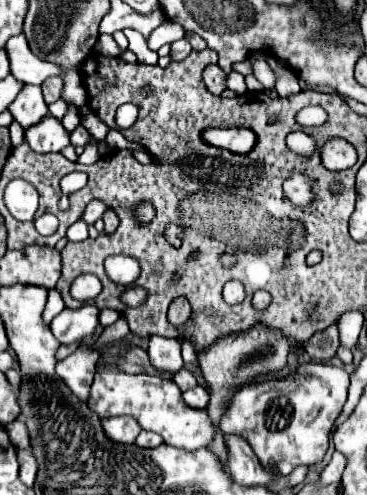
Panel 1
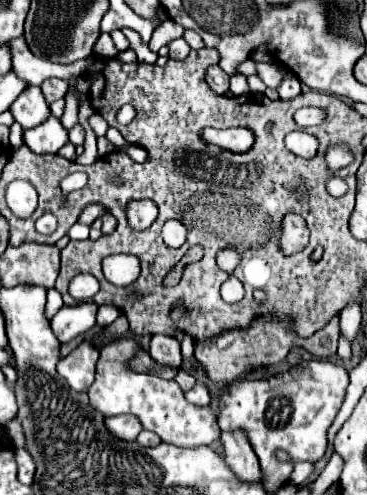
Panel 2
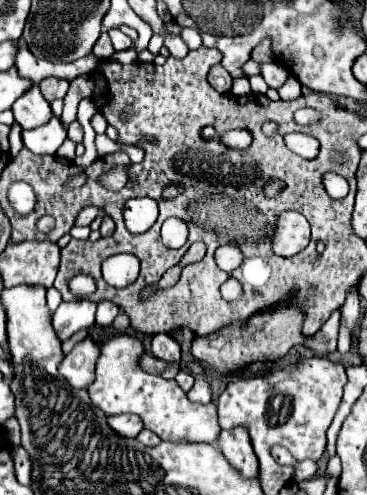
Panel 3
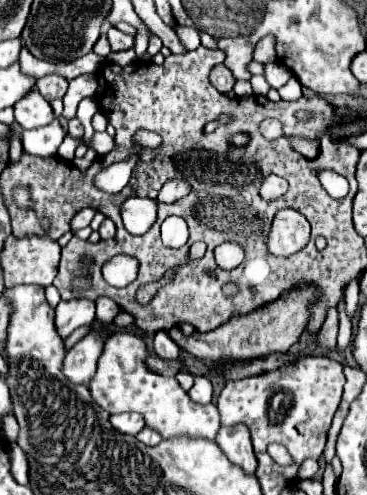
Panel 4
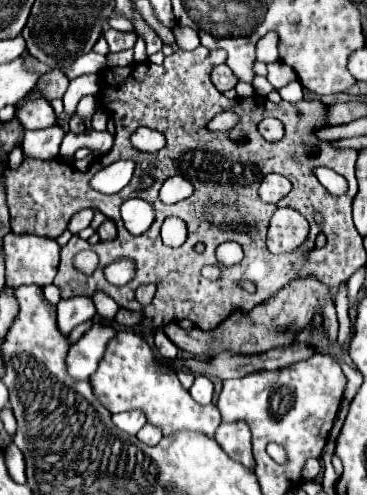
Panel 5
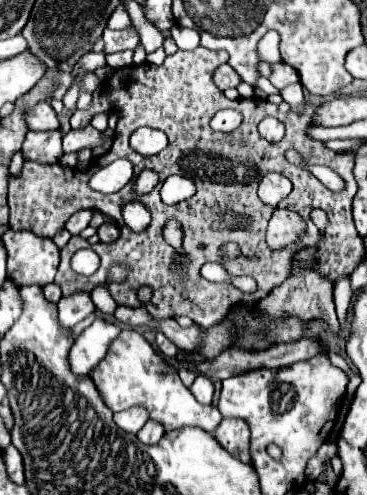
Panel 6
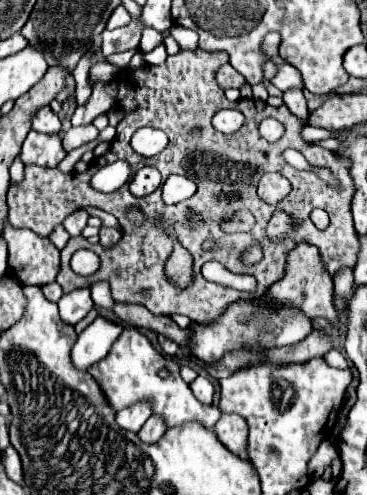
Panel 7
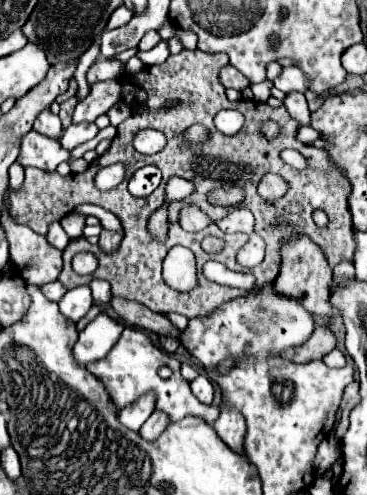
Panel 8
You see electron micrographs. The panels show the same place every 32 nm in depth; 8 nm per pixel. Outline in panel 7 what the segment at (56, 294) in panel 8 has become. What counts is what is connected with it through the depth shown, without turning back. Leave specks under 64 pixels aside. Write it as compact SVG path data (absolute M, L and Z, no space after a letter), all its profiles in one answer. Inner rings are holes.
M52 282L52 284L48 284L48 286L42 286L42 292L44 292L44 296L50 300L50 302L58 302L60 298L62 298L62 286L58 284L58 282Z

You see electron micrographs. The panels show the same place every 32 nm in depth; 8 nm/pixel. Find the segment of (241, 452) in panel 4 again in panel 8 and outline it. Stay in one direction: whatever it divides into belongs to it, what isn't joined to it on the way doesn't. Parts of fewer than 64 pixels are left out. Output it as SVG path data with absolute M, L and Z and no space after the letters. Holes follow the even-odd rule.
M222 398L220 416L214 422L214 430L220 434L220 438L232 450L236 450L238 454L242 454L242 442L244 442L244 434L246 434L246 422L244 422L244 416L238 410L226 406L226 398Z

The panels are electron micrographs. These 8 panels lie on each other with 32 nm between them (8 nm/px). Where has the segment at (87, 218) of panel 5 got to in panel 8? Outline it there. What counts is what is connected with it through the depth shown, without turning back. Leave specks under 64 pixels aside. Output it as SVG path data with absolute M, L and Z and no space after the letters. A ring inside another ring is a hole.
M72 212L72 214L68 214L68 216L64 216L64 218L60 220L60 224L62 224L64 232L70 236L70 240L74 240L74 238L80 238L80 236L82 236L84 220L86 220L86 216L76 214L76 212Z

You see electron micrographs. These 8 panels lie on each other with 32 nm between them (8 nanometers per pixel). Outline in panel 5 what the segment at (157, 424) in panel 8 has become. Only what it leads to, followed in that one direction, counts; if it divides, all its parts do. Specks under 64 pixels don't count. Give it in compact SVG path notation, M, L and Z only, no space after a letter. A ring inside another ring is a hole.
M146 424L146 426L138 432L138 440L144 442L144 444L148 444L148 446L156 446L156 444L162 440L162 432L160 432L160 428L152 430L152 428Z

